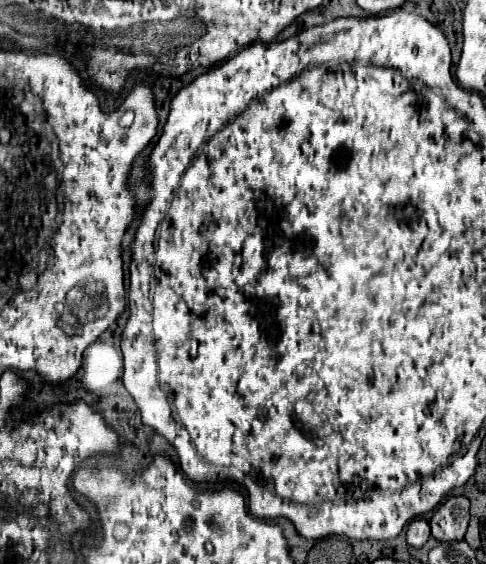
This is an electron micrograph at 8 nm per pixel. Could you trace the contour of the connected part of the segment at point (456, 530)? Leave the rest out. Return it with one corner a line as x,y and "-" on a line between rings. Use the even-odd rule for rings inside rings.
462,495
448,497
430,519
432,535
442,543
464,539
464,533
468,529
468,519
470,519
468,507
470,501
466,497

